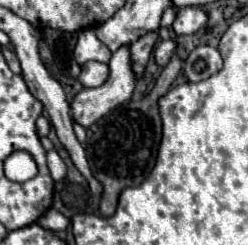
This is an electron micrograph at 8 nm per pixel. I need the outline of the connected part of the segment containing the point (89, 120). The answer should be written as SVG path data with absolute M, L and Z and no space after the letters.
M125 44L117 52L113 52L113 58L109 62L109 78L105 80L105 84L97 88L85 88L73 98L73 120L89 128L109 110L121 106L123 102L129 102L135 92L135 84L137 76L133 72L131 52Z

